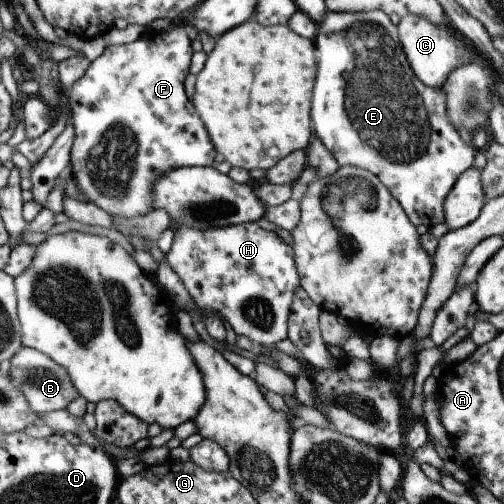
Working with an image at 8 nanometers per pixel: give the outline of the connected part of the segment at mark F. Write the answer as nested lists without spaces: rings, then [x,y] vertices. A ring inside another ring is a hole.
[[[177,23],[170,31],[157,31],[149,36],[142,36],[139,40],[131,44],[107,45],[105,52],[93,61],[89,70],[83,78],[79,78],[71,88],[62,87],[61,95],[66,99],[67,104],[73,108],[73,124],[75,124],[76,137],[72,148],[70,163],[73,164],[73,176],[79,184],[79,188],[83,190],[83,194],[96,204],[101,210],[109,212],[113,216],[123,216],[123,218],[137,218],[137,216],[145,216],[149,212],[153,212],[153,190],[155,190],[155,182],[177,168],[191,167],[208,167],[213,166],[215,158],[217,158],[217,149],[214,141],[211,140],[210,132],[207,130],[202,116],[197,112],[194,101],[189,100],[187,92],[185,92],[185,78],[189,74],[191,68],[191,56],[193,56],[193,46],[191,46],[191,38],[187,34],[183,23]]]

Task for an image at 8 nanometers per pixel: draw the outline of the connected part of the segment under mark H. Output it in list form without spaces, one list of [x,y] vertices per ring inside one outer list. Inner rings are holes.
[[[255,222],[241,223],[223,228],[179,227],[174,233],[173,243],[167,253],[168,264],[183,280],[199,310],[206,312],[207,306],[217,306],[221,318],[231,326],[236,336],[247,336],[256,345],[273,346],[289,338],[290,316],[294,311],[295,292],[299,286],[299,268],[295,250],[275,231],[260,228]]]

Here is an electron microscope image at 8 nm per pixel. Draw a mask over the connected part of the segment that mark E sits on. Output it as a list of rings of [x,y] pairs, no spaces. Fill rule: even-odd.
[[[381,11],[369,12],[325,12],[321,22],[316,24],[316,33],[313,38],[316,50],[316,75],[313,83],[313,90],[311,90],[311,104],[310,104],[310,125],[313,126],[315,136],[321,140],[321,144],[327,148],[327,152],[333,155],[337,161],[337,166],[358,166],[371,172],[379,179],[379,182],[387,188],[391,196],[399,203],[403,209],[405,216],[409,222],[415,227],[423,225],[426,227],[435,226],[443,223],[443,200],[450,192],[451,187],[454,186],[455,180],[464,171],[473,164],[474,155],[477,153],[475,148],[471,148],[467,142],[463,142],[459,134],[453,130],[453,126],[449,124],[447,116],[445,116],[445,92],[441,87],[433,88],[425,86],[422,82],[417,80],[417,77],[403,54],[401,44],[397,38],[397,29],[395,25],[391,24],[387,14]]]

